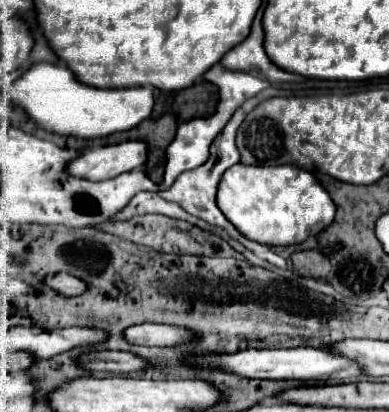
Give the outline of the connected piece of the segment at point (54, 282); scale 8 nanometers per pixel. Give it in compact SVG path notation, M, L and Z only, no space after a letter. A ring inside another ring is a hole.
M56 274L44 280L46 286L50 286L52 290L56 290L62 296L80 296L84 294L84 290L88 290L88 284L76 276L68 276L68 274Z

